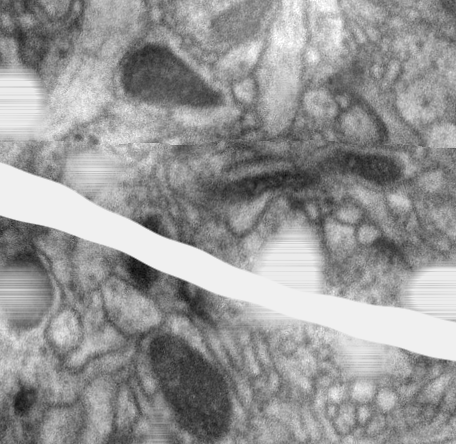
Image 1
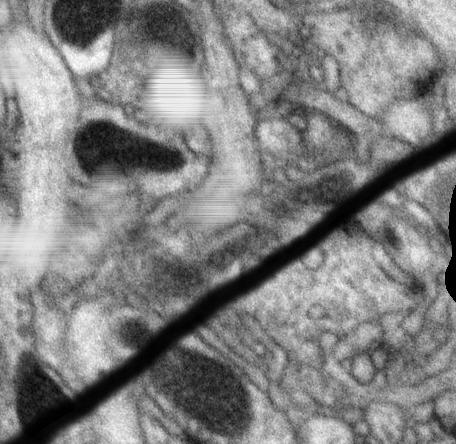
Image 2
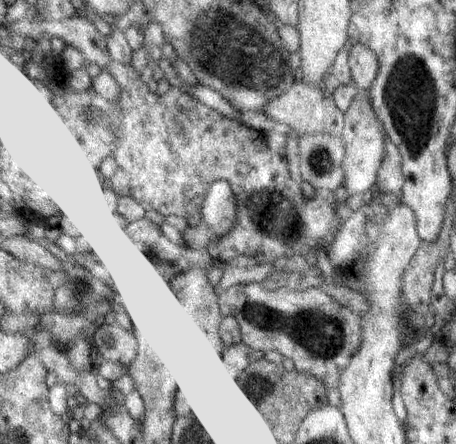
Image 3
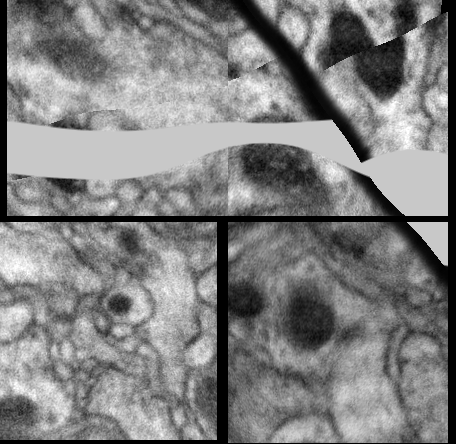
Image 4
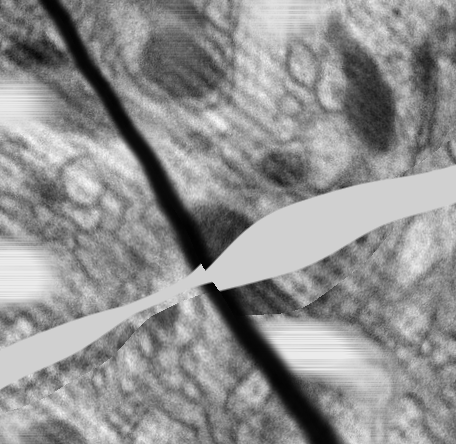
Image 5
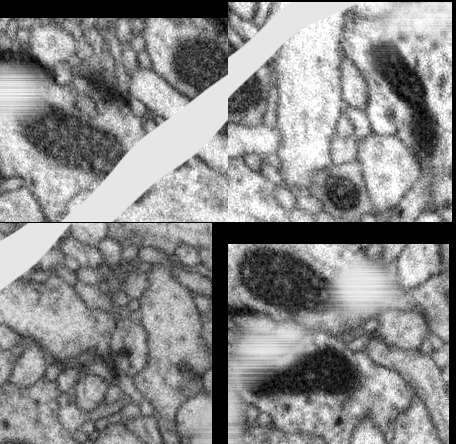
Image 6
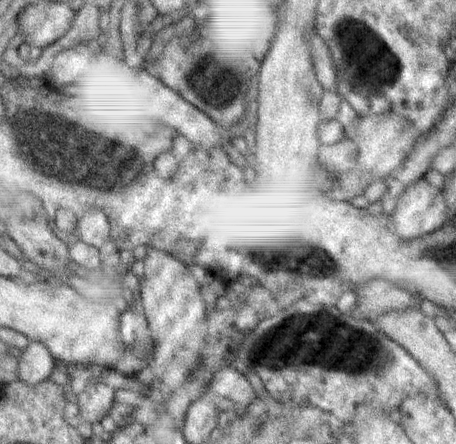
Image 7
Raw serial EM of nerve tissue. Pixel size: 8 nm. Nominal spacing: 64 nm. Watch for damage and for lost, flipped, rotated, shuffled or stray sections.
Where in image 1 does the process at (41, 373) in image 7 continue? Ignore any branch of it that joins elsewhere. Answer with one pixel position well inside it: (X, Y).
(443, 141)

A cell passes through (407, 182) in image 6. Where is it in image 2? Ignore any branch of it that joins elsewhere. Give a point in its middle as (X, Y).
(88, 350)

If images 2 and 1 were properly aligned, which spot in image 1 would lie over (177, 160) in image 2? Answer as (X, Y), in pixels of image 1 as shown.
(216, 100)

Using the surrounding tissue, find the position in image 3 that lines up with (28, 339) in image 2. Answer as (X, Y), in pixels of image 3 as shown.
(408, 169)

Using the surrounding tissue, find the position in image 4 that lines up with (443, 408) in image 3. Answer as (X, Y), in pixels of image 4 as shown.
(442, 371)

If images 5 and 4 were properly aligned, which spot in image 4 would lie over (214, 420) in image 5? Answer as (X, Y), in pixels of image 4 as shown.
(165, 372)

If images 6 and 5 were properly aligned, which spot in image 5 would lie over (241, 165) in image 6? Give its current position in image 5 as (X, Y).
(186, 144)

